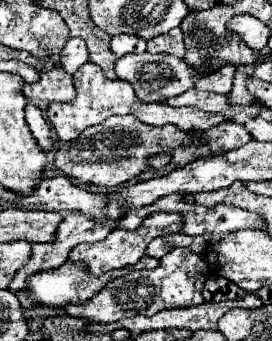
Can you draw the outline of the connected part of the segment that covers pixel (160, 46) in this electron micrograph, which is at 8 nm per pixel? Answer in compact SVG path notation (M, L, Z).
M174 27L166 35L150 39L148 41L148 53L170 53L170 55L176 55L176 57L184 57L186 55L186 47L184 47L182 29Z

